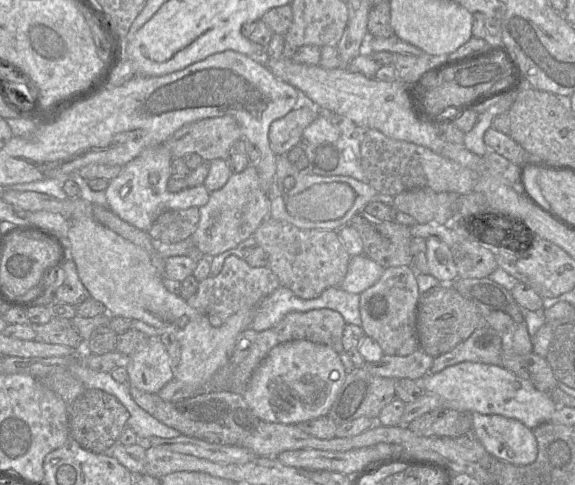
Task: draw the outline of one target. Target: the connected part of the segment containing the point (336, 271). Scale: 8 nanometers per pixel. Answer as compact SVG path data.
M267 217L254 233L256 246L261 247L268 256L268 267L274 272L284 286L302 299L319 297L330 287L340 287L343 282L351 255L340 240L337 231L318 229L299 229L296 226Z

